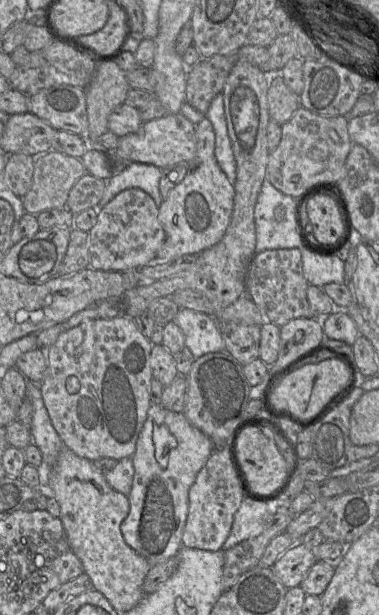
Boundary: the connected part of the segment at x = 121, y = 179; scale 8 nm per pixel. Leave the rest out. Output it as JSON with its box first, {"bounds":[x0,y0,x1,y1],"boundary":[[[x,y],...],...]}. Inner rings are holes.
{"bounds":[97,163,163,215],"boundary":[[[130,163],[128,166],[114,173],[107,181],[104,195],[97,207],[98,215],[102,208],[120,192],[139,188],[149,194],[157,206],[160,206],[163,198],[159,190],[162,170],[154,165],[144,163]]]}

